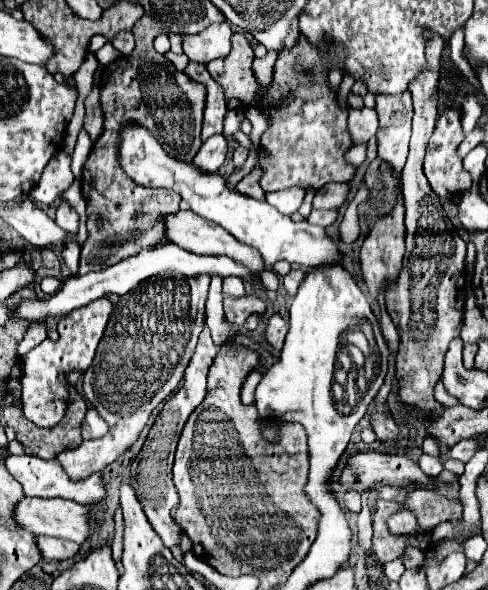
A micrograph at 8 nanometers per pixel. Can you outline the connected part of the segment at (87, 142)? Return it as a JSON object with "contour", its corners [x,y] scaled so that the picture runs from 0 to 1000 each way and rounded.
{"contour":[[[166,219],[162,229],[158,229],[154,256],[150,256],[150,293],[154,293],[154,314],[158,314],[162,303],[166,303],[166,286],[170,286],[170,276],[174,276],[174,269],[178,269],[182,256],[186,256],[186,246],[191,246],[191,239],[186,239],[182,225],[178,225],[174,219]]]}

